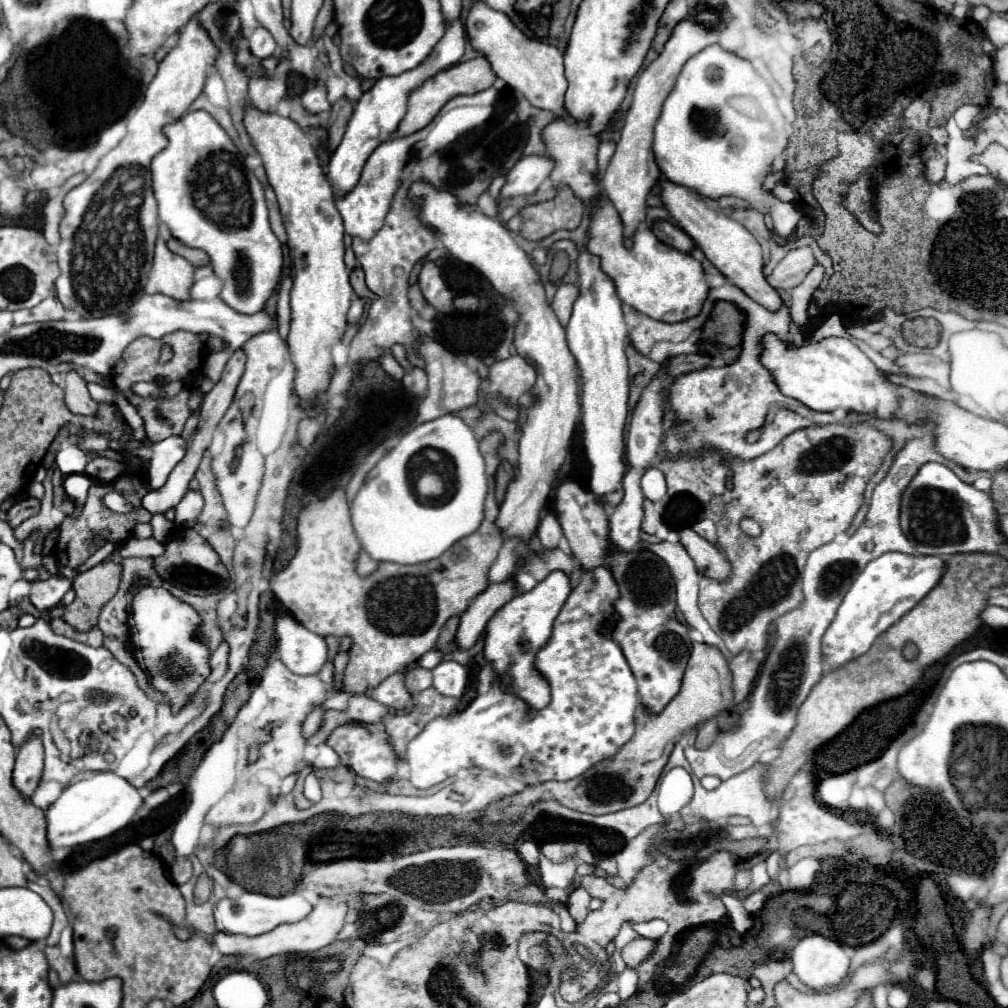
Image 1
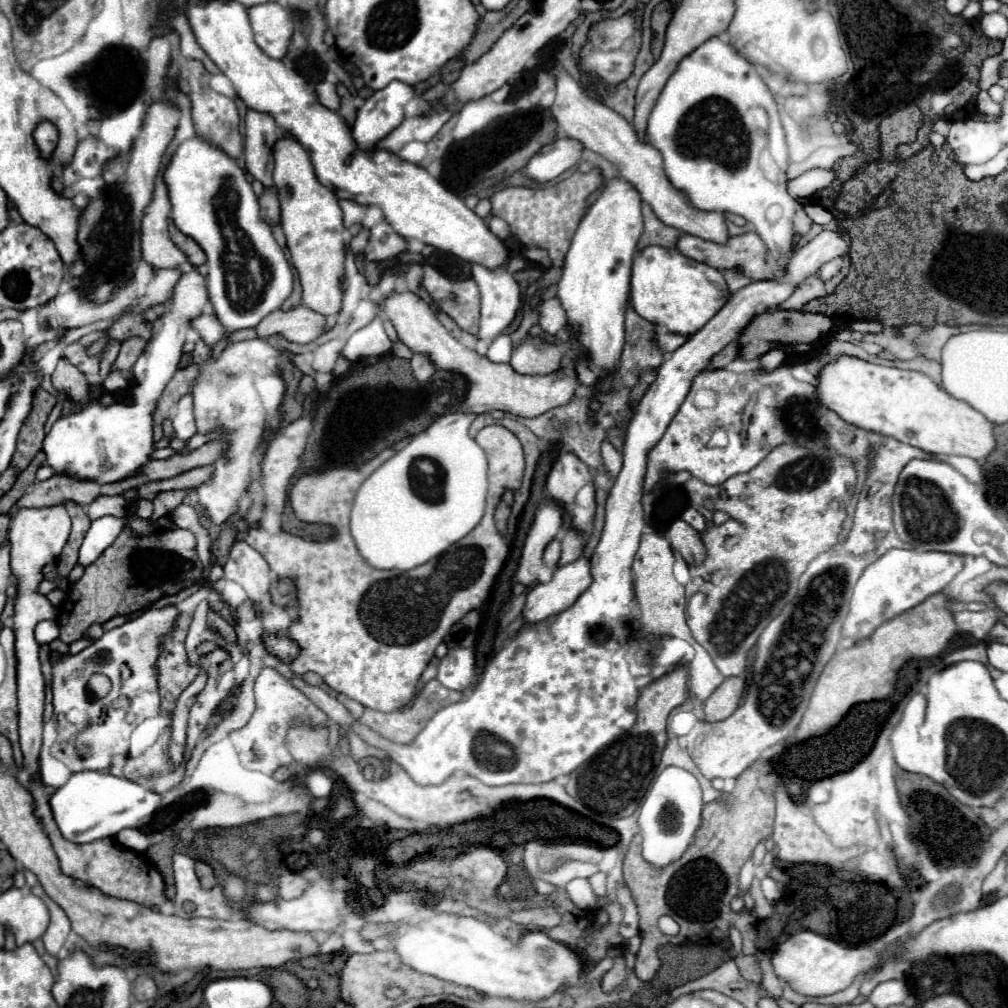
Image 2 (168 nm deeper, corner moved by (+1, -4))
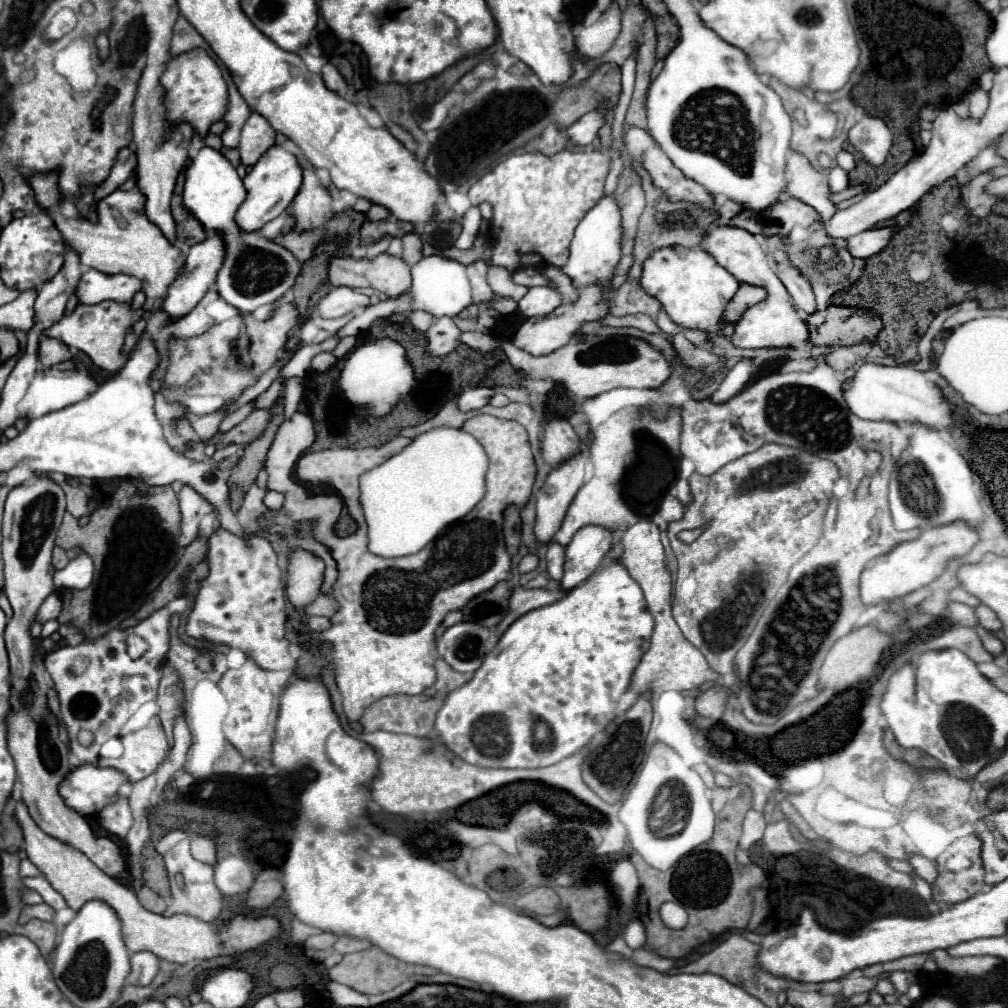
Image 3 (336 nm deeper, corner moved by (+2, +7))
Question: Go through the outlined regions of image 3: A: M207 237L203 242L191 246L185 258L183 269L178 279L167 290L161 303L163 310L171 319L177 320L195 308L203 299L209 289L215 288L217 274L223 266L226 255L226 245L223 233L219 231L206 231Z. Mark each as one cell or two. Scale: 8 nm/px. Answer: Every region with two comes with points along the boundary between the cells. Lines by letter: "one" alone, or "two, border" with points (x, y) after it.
A: one

